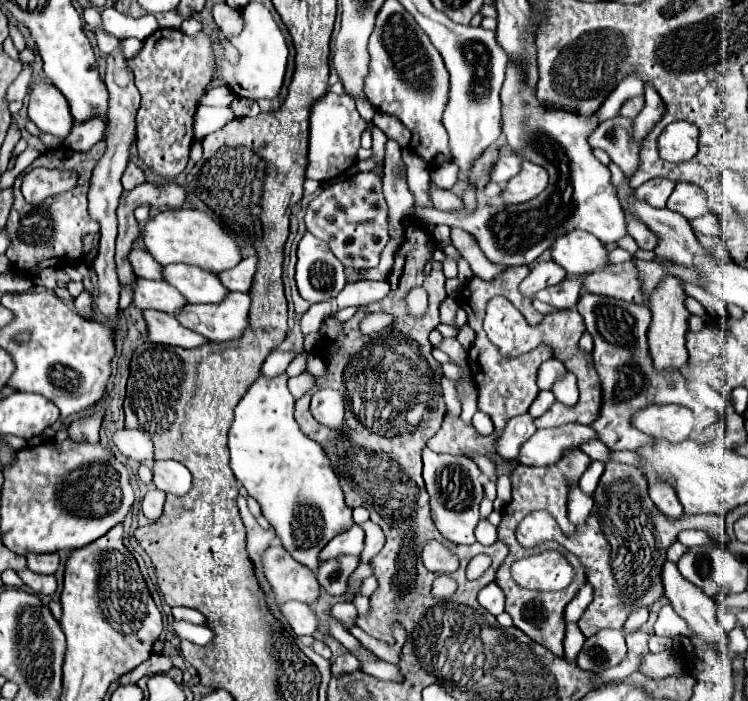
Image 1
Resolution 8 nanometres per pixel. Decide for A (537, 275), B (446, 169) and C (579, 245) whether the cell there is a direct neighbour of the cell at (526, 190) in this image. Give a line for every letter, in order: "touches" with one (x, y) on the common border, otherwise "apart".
A: apart
B: apart
C: apart

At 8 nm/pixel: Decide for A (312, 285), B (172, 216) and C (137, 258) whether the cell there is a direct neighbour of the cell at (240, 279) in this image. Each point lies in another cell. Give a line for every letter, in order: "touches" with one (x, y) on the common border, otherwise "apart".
A: apart
B: touches (230, 267)
C: apart

